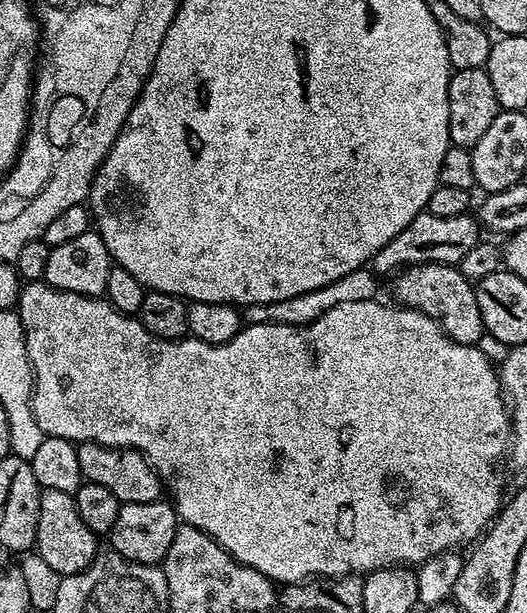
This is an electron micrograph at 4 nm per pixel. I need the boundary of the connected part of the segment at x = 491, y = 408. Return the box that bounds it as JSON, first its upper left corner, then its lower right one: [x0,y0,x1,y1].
[18,280,510,584]

